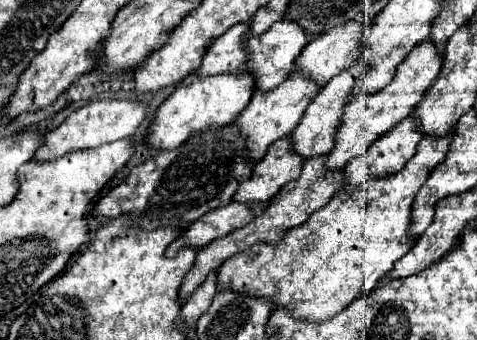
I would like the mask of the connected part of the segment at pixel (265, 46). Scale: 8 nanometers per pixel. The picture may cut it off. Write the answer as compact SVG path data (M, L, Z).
M294 20L274 22L264 34L250 36L246 40L246 50L250 52L250 60L248 60L246 68L254 74L256 88L258 90L270 90L278 82L284 82L296 70L296 60L298 60L298 56L306 44L308 44L308 36L304 32L304 28Z

